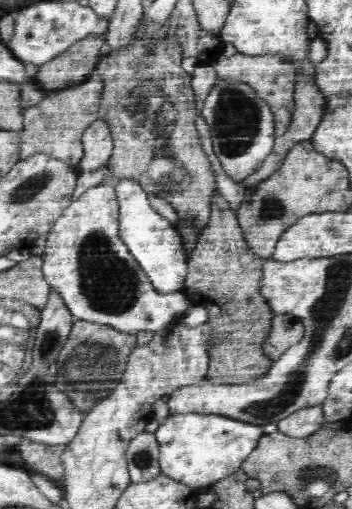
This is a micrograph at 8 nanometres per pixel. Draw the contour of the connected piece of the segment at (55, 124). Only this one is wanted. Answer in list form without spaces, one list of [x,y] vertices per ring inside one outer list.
[[[91,73],[82,83],[68,89],[48,92],[41,102],[24,110],[24,130],[20,132],[19,160],[37,153],[45,153],[65,162],[71,170],[78,170],[84,156],[82,140],[85,130],[98,120],[102,84],[97,73]]]

